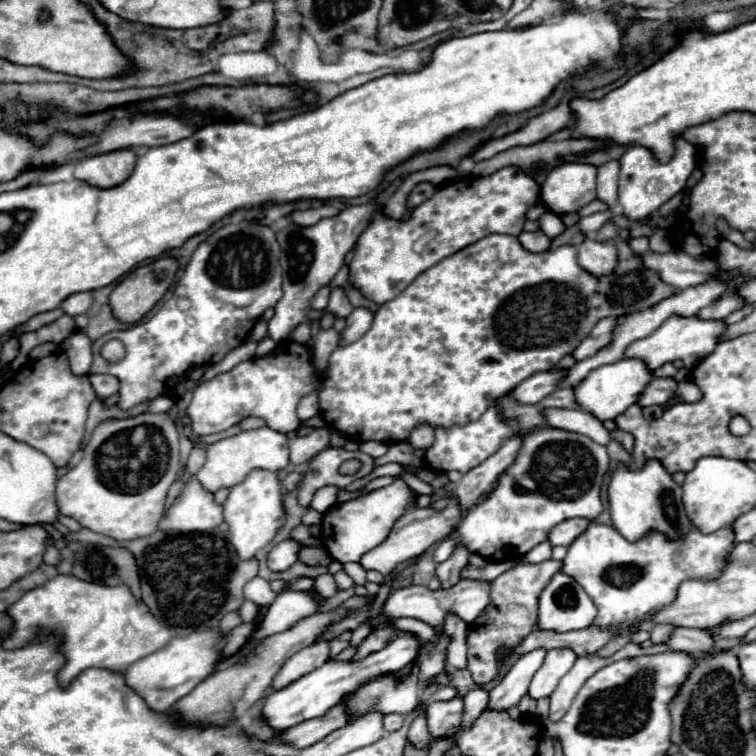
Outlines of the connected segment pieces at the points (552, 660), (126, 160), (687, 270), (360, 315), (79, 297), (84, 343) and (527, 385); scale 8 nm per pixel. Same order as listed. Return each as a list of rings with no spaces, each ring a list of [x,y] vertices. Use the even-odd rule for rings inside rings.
[[[566,648],[550,650],[544,658],[544,664],[540,666],[540,670],[532,678],[532,684],[528,690],[530,698],[540,700],[540,698],[550,696],[554,692],[554,688],[558,686],[558,680],[574,666],[576,658],[578,656]]]
[[[114,150],[100,156],[88,156],[74,164],[74,178],[96,186],[96,188],[116,188],[124,184],[136,166],[134,150]]]
[[[672,250],[664,254],[646,252],[646,254],[640,254],[640,260],[642,260],[642,266],[648,270],[654,270],[664,284],[670,284],[678,290],[696,286],[718,274],[714,256],[706,260],[694,260],[692,256],[686,256],[682,250],[678,252]]]
[[[354,308],[352,314],[346,318],[346,328],[340,334],[340,346],[356,342],[372,324],[372,312],[366,308]]]
[[[78,292],[74,296],[68,296],[62,302],[62,310],[68,316],[78,316],[78,314],[86,314],[92,306],[92,294],[90,292]]]
[[[76,330],[76,332],[62,344],[62,350],[64,350],[64,352],[68,354],[68,358],[70,358],[70,370],[72,370],[72,374],[84,376],[84,374],[90,372],[90,366],[92,366],[90,346],[92,346],[92,340],[90,340],[82,330]]]
[[[538,372],[524,382],[520,382],[510,394],[520,402],[520,404],[538,404],[542,398],[546,398],[550,392],[554,392],[554,380],[562,376],[560,372]]]

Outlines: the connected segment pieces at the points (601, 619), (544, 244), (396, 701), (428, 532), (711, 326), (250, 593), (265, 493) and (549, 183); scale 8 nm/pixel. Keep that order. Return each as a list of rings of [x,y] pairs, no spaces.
[[[592,522],[568,546],[568,554],[562,560],[562,570],[560,572],[564,572],[566,576],[574,578],[586,590],[586,594],[592,598],[592,602],[598,608],[598,616],[594,620],[596,626],[630,624],[634,620],[642,620],[644,614],[670,604],[670,600],[674,600],[678,584],[682,580],[688,580],[688,578],[712,580],[712,578],[716,578],[722,572],[726,552],[730,552],[732,546],[734,546],[734,534],[732,534],[730,528],[722,528],[722,530],[712,532],[712,534],[700,534],[698,530],[692,530],[690,536],[686,536],[686,538],[682,538],[678,542],[666,540],[666,536],[662,536],[658,532],[650,532],[638,542],[628,542],[612,526],[604,526],[604,524]]]
[[[536,230],[536,232],[522,232],[518,236],[518,240],[520,240],[520,244],[522,244],[524,250],[534,252],[534,254],[544,252],[544,250],[550,248],[550,238],[544,236],[540,230]]]
[[[420,656],[412,662],[412,668],[408,674],[404,674],[402,678],[398,678],[396,674],[380,674],[372,680],[366,680],[362,682],[354,692],[346,694],[342,698],[342,704],[346,708],[346,714],[350,716],[350,722],[356,720],[358,716],[364,716],[368,712],[380,712],[380,714],[390,714],[390,712],[396,712],[396,714],[410,714],[416,706],[418,706],[418,666],[420,666]]]
[[[450,498],[450,504],[442,512],[432,510],[432,508],[410,506],[408,512],[396,522],[396,526],[392,528],[390,536],[380,546],[376,546],[370,552],[366,552],[362,556],[362,560],[360,560],[360,564],[362,564],[364,570],[376,570],[376,572],[388,576],[398,564],[420,556],[428,546],[432,546],[434,542],[446,538],[458,524],[460,524],[460,512],[458,512],[456,498]]]
[[[672,316],[670,320],[666,320],[654,334],[632,342],[626,352],[624,358],[638,358],[646,364],[646,368],[650,372],[654,372],[656,368],[660,368],[666,362],[674,362],[674,360],[682,360],[686,368],[694,368],[694,364],[702,362],[714,348],[716,348],[716,336],[724,330],[724,322],[722,320],[698,320],[698,316],[690,316],[690,318],[680,318],[680,316]]]
[[[254,578],[250,580],[250,584],[246,584],[244,588],[244,596],[246,600],[254,602],[258,606],[258,610],[264,610],[264,608],[270,608],[272,602],[276,600],[276,592],[270,588],[270,582],[264,580],[264,578]]]
[[[254,470],[242,484],[234,486],[224,502],[224,522],[228,524],[228,538],[238,552],[238,558],[254,558],[254,554],[260,548],[264,548],[274,538],[278,528],[284,524],[282,490],[278,474],[270,470]]]
[[[562,164],[542,184],[542,202],[554,214],[578,212],[596,198],[596,168],[590,164]]]

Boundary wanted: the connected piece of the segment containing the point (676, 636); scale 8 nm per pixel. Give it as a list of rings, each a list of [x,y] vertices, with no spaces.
[[[676,628],[672,636],[664,642],[670,650],[686,650],[686,652],[712,652],[714,642],[712,636],[706,630],[696,630],[696,628]]]

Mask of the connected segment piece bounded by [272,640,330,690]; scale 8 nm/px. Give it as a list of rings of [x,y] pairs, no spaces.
[[[316,642],[308,648],[302,648],[300,652],[296,652],[276,674],[276,678],[272,680],[272,688],[280,690],[286,688],[288,684],[296,682],[298,678],[310,674],[312,670],[320,668],[326,660],[328,660],[328,642]]]

